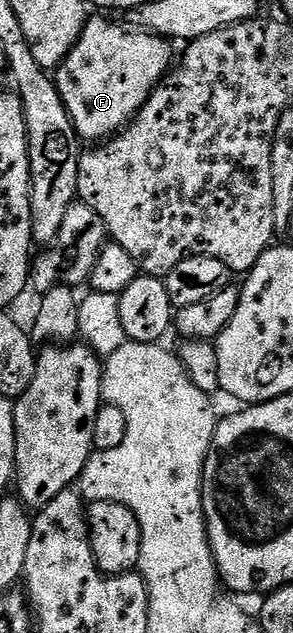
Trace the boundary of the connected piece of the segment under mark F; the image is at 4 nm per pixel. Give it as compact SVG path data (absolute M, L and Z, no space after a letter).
M87 19L76 46L56 70L60 98L78 131L79 141L105 142L117 136L172 67L175 56L171 41L123 24Z

